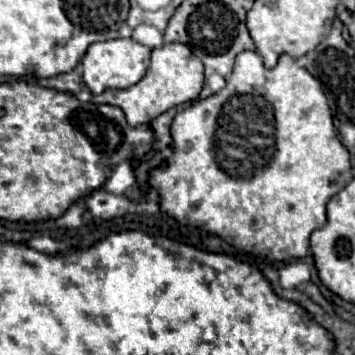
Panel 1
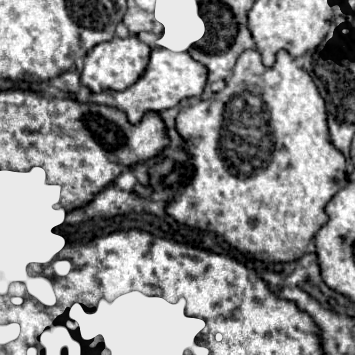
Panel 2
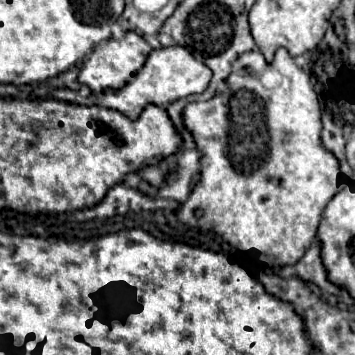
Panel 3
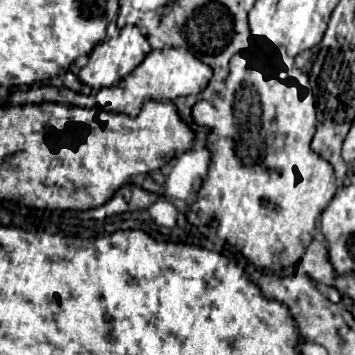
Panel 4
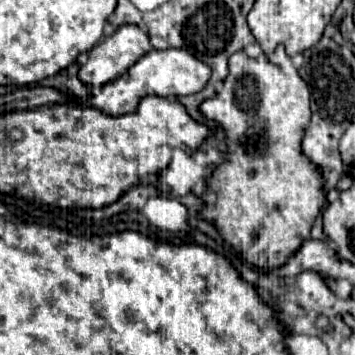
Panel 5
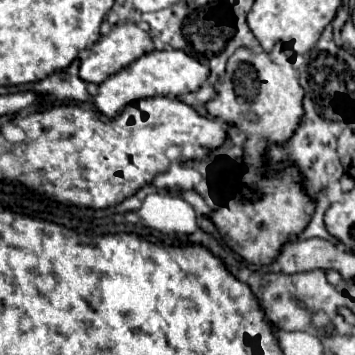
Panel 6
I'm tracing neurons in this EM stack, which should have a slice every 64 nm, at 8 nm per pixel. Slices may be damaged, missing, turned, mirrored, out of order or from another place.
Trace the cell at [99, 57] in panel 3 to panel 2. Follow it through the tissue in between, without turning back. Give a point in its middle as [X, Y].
[117, 65]

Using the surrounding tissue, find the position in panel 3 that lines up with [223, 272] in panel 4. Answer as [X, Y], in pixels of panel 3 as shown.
[223, 272]

